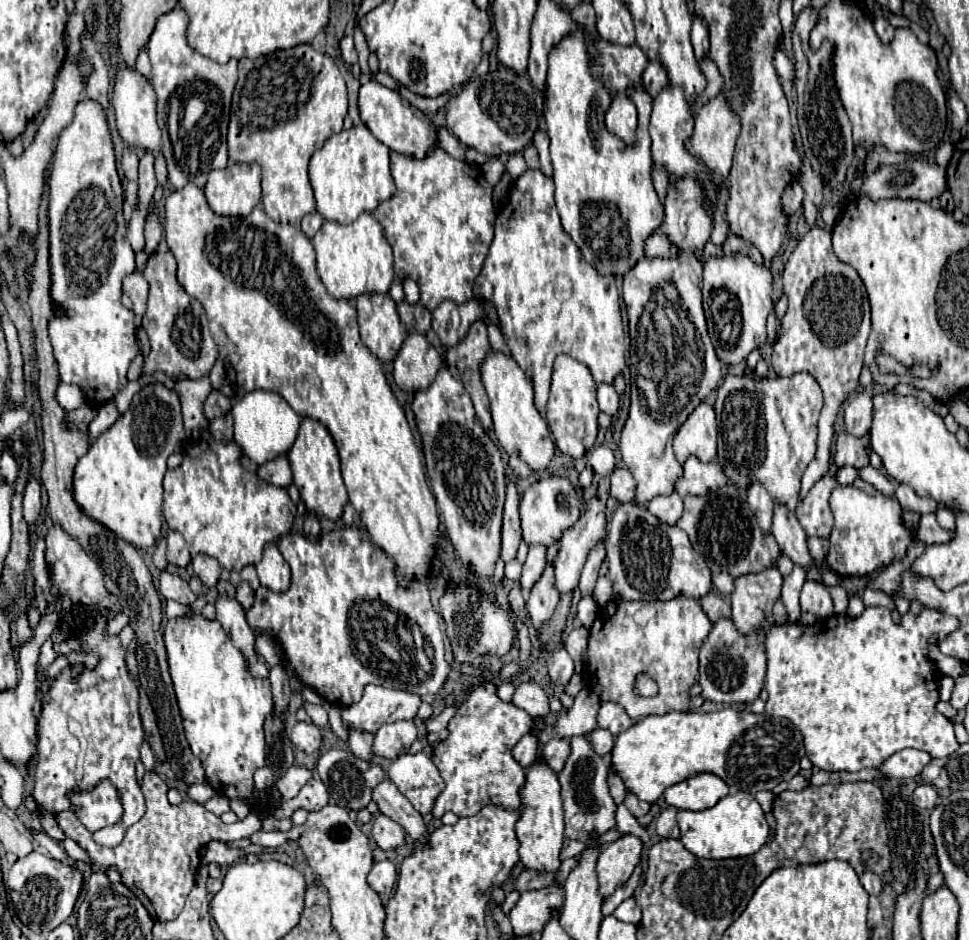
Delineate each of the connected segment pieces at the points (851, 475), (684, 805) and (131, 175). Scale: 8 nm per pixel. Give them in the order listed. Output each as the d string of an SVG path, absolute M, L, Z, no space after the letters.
M842 467L838 473L836 473L836 481L838 481L838 485L852 485L854 483L854 479L856 479L856 475L858 475L858 471L856 471L856 467Z
M700 773L664 791L666 805L682 811L704 811L708 807L714 807L726 795L728 785L712 773Z
M126 151L126 155L122 155L122 169L124 169L124 175L128 179L136 179L138 177L138 157L136 155L130 155L130 151Z

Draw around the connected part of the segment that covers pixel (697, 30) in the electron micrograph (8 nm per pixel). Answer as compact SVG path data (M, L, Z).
M694 17L694 25L692 25L692 47L696 59L704 59L708 55L708 27L698 17Z

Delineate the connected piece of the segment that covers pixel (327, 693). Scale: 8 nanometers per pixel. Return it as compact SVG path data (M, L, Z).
M364 527L336 529L324 533L318 541L308 541L298 533L290 533L278 541L278 549L292 569L290 589L274 593L260 587L246 619L250 627L276 631L278 643L302 683L316 689L318 695L338 707L358 703L366 685L402 689L420 697L440 691L450 667L444 657L446 647L440 629L440 613L434 611L428 585L422 579L412 579L408 585L402 585L396 577L396 563L372 543Z

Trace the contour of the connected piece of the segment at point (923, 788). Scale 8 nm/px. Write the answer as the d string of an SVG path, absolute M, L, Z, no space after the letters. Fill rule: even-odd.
M922 783L922 785L918 785L916 791L914 791L914 803L916 803L918 807L928 807L928 809L932 809L932 807L936 805L936 799L938 799L938 793L934 791L932 785Z

